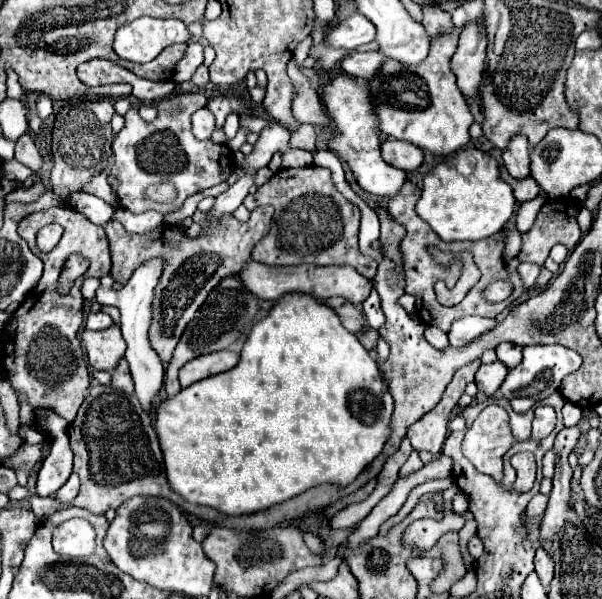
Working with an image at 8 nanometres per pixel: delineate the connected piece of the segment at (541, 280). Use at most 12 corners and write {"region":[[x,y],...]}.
{"region":[[573,197],[541,207],[521,233],[517,259],[537,263],[539,287],[553,273],[543,267],[551,247],[575,247],[581,239]]}

